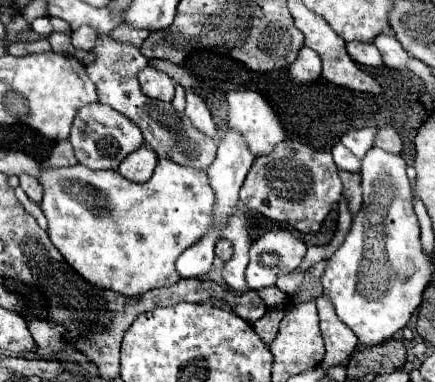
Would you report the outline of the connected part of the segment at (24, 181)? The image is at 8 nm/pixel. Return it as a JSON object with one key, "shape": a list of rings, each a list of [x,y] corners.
{"shape":[[[21,174],[19,180],[21,180],[21,188],[23,188],[25,194],[29,196],[29,200],[35,202],[35,204],[39,204],[39,202],[41,202],[41,196],[43,196],[41,184],[39,184],[33,176],[27,176],[27,174]]]}

